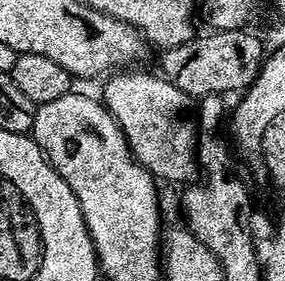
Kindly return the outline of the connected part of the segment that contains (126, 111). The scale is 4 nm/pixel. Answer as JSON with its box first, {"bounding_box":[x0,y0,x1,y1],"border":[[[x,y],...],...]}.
{"bounding_box":[102,72,198,184],"border":[[[116,72],[103,79],[102,101],[126,136],[133,158],[157,179],[173,184],[191,183],[198,174],[198,126],[193,111],[192,114],[188,111],[188,95],[183,94],[173,82],[168,82],[155,73],[128,73],[132,72]]]}

